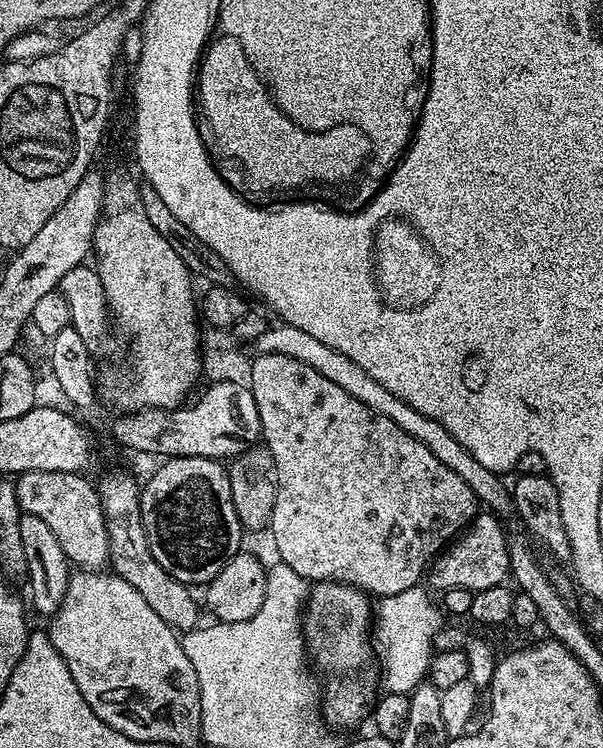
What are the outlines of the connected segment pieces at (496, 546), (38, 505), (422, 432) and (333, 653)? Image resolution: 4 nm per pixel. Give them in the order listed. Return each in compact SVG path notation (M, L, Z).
M481 511L472 519L472 523L431 561L430 571L426 576L426 580L429 580L427 583L433 589L436 587L441 593L455 588L474 593L505 583L510 576L510 554L508 553L510 536L504 533L499 520L501 519L491 511Z
M34 470L19 473L14 483L21 513L29 512L34 518L42 518L42 522L54 530L54 538L58 538L58 546L62 546L69 565L80 570L100 570L109 563L110 542L100 493L86 477L79 472Z
M283 322L273 323L266 330L266 334L262 334L254 341L254 348L257 348L255 351L260 354L286 354L286 358L298 358L298 362L306 362L306 366L318 370L322 378L330 378L334 386L342 386L342 390L346 390L350 398L358 398L362 406L370 406L374 414L382 414L390 418L390 422L394 422L394 426L398 426L401 430L406 430L410 438L418 438L418 442L422 442L422 446L426 446L426 450L430 450L430 454L434 454L434 458L438 458L442 466L450 466L450 470L454 470L454 474L458 474L458 478L462 478L462 482L466 482L466 486L474 490L477 501L485 509L496 514L513 511L509 485L503 484L500 481L503 479L497 473L486 470L482 462L477 462L474 454L470 454L470 450L466 450L466 446L462 446L462 442L458 442L458 438L454 438L454 434L450 434L450 430L446 430L442 422L434 422L434 418L426 418L426 414L414 410L414 406L406 406L402 398L390 394L390 390L386 390L382 382L374 382L374 378L370 378L366 370L362 370L362 366L350 362L346 354L338 354L338 350L330 350L326 342L318 342L318 338L306 334L306 330L298 330L298 326L290 326Z
M334 580L311 585L302 616L302 631L307 655L311 659L313 656L317 666L328 675L322 680L322 719L333 729L352 728L369 719L374 703L372 680L360 671L374 660L374 648L370 643L373 624L374 604L369 593L346 590L345 585Z

